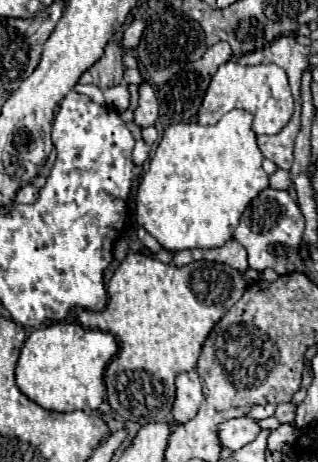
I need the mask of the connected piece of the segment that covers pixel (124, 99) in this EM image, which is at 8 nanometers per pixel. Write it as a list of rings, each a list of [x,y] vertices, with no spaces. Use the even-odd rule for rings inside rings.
[[[122,82],[118,86],[112,86],[112,88],[106,88],[104,90],[104,100],[110,108],[114,108],[116,112],[124,112],[128,108],[128,102],[130,102],[130,94],[128,94],[128,84]]]

